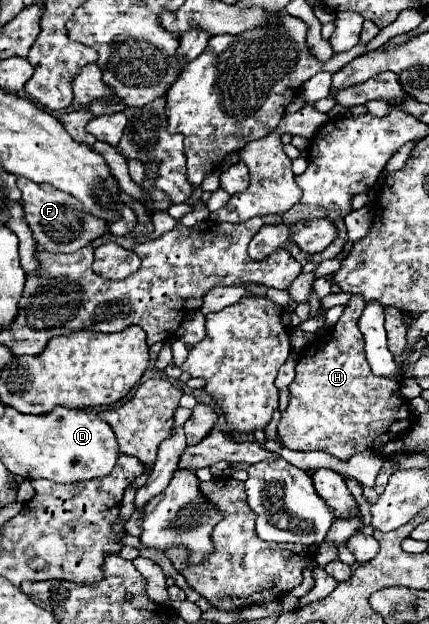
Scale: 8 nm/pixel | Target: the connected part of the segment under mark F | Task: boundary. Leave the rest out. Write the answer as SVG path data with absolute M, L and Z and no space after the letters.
M19 177L17 187L23 193L23 209L25 209L25 221L31 227L35 243L51 253L75 253L83 247L87 247L91 241L103 237L109 227L105 219L89 215L83 211L83 203L75 199L69 193L59 191L51 183L35 183L31 179Z

